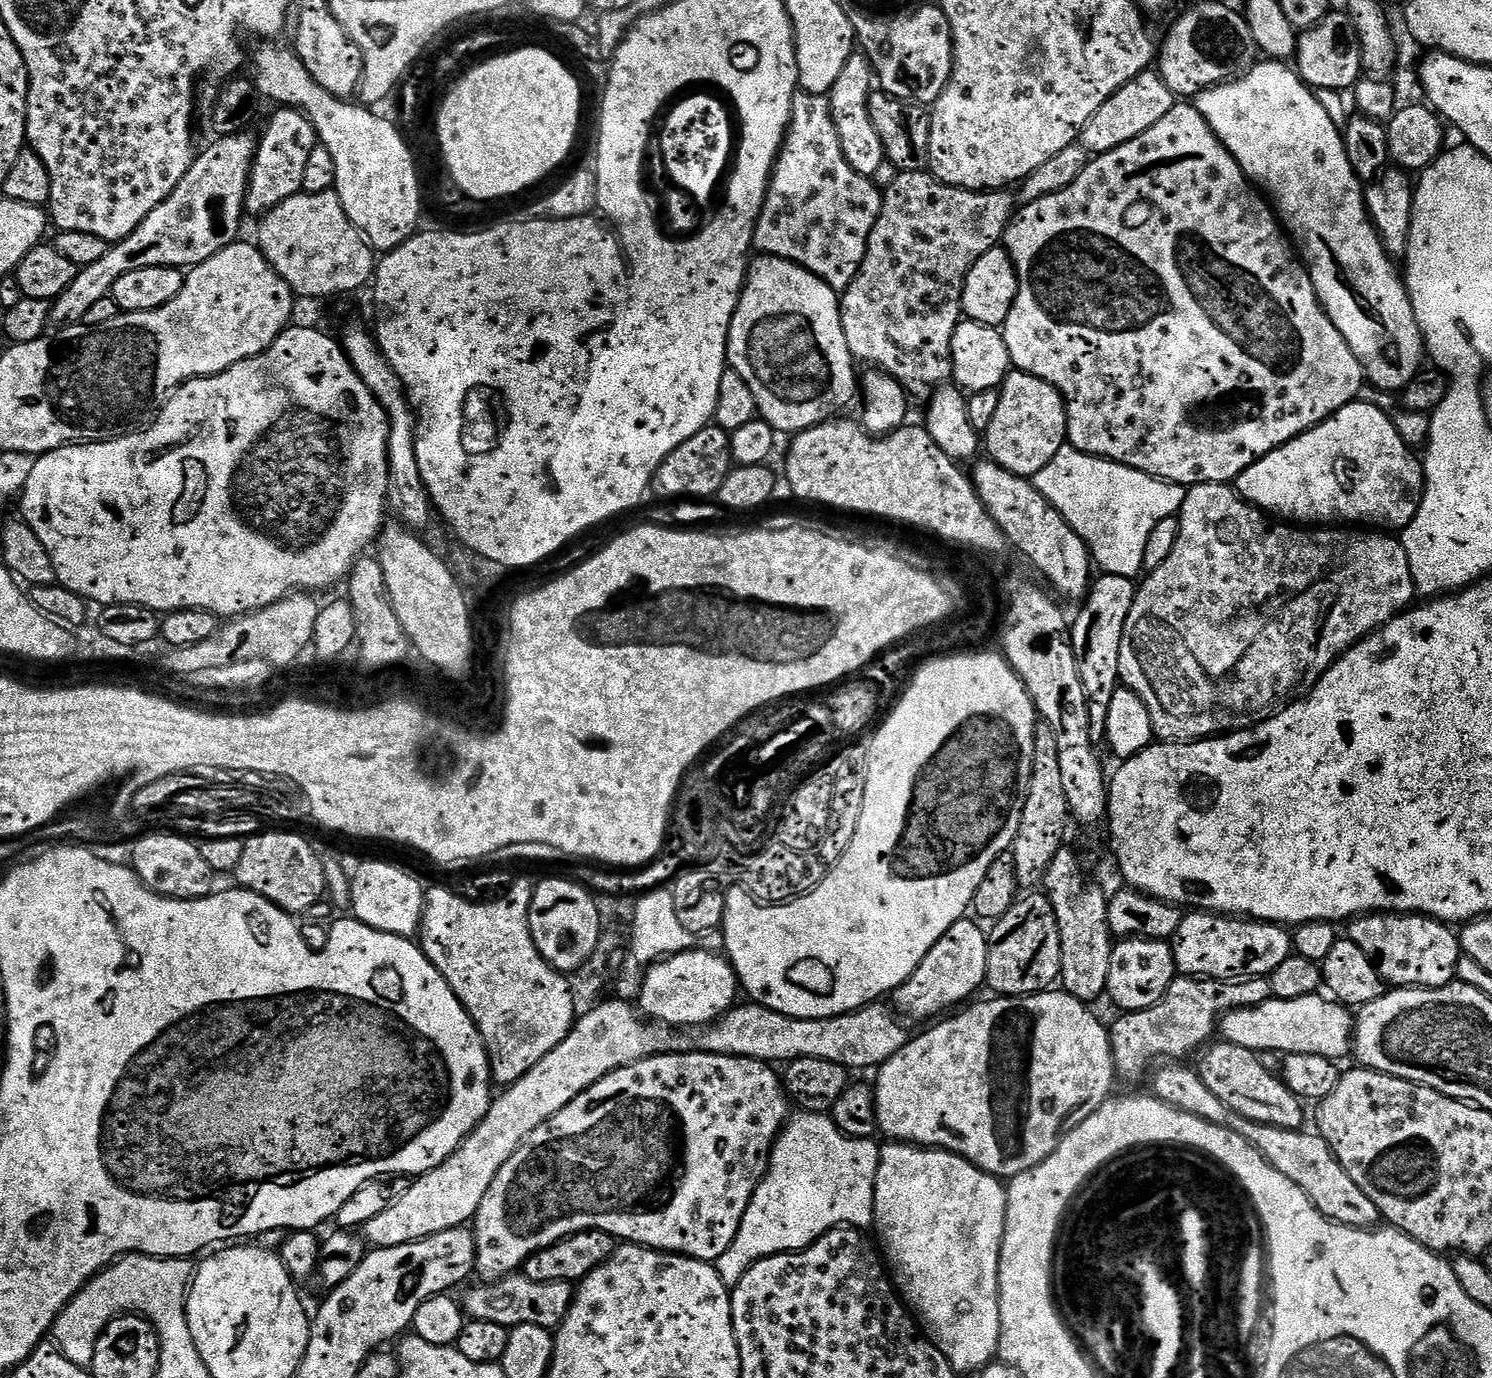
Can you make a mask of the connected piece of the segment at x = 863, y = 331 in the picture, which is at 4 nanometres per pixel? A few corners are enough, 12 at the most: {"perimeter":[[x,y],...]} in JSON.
{"perimeter":[[896,172],[840,296],[853,361],[952,380],[966,274],[1018,200]]}

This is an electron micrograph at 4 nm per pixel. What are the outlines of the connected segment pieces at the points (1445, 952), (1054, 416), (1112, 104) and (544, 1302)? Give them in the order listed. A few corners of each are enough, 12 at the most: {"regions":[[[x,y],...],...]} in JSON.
{"regions":[[[1407,912],[1355,917],[1347,939],[1392,988],[1445,988],[1460,938]],[[1009,371],[986,452],[1035,478],[1065,447],[1068,405],[1054,385]],[[1159,71],[1118,89],[1079,143],[1096,156],[1146,134],[1176,103]],[[522,1274],[477,1283],[468,1320],[560,1327],[576,1296],[567,1280]]]}

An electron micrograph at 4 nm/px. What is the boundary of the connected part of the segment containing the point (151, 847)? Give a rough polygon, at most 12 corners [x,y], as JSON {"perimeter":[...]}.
{"perimeter":[[156,830],[130,867],[172,900],[212,895],[214,873],[195,839]]}

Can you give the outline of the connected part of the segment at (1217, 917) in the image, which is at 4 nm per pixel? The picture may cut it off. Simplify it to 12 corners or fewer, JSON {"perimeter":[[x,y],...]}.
{"perimeter":[[1203,910],[1170,943],[1177,973],[1268,978],[1294,952],[1283,924]]}

